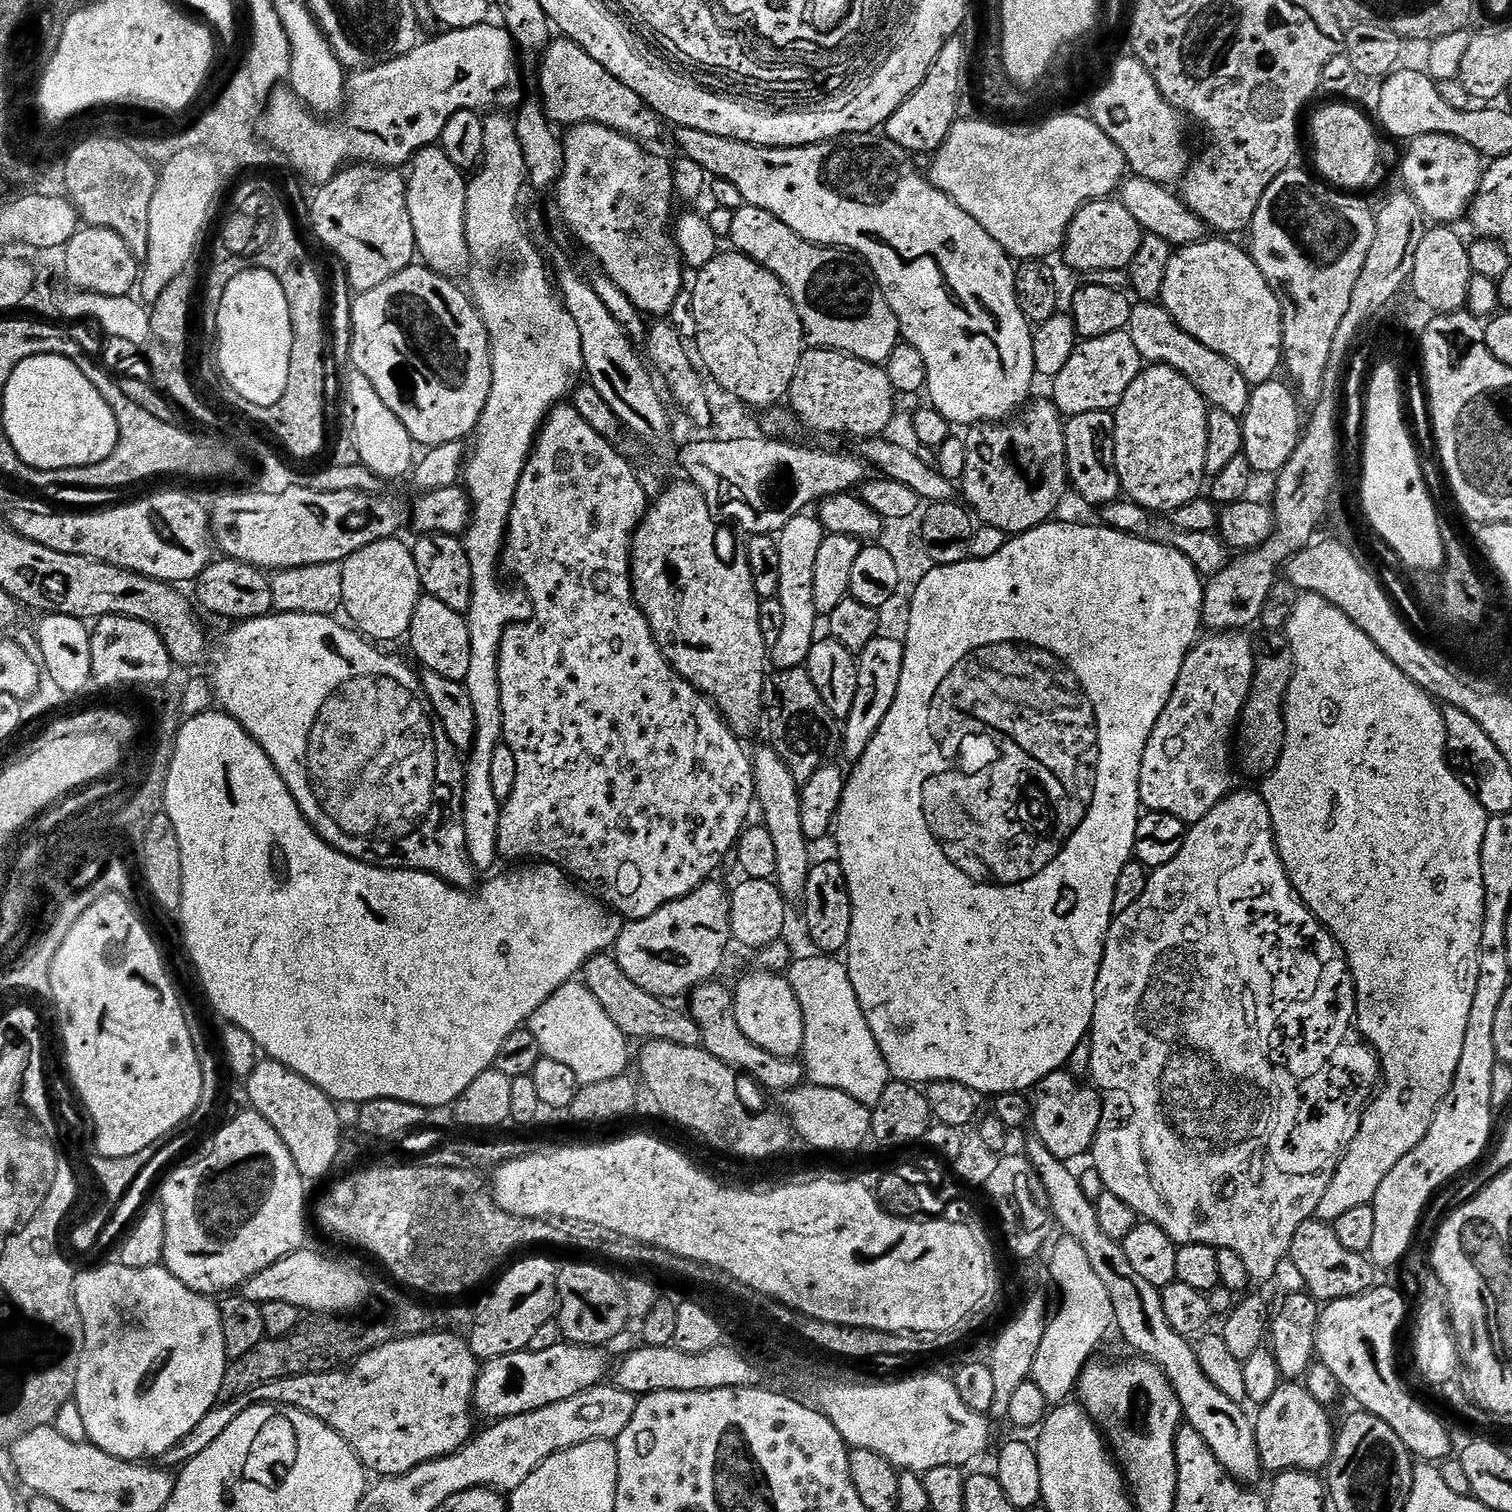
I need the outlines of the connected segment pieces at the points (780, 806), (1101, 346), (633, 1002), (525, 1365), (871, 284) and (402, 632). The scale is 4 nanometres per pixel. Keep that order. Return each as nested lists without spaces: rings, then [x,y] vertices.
[[[765,746],[765,748],[760,748],[754,752],[752,773],[756,783],[758,812],[764,815],[762,827],[766,829],[774,842],[774,854],[778,861],[778,870],[774,882],[785,898],[803,897],[806,890],[806,878],[810,878],[814,857],[812,857],[813,845],[806,838],[806,833],[802,831],[801,785],[796,783],[794,774],[787,762],[771,746]]]
[[[1127,330],[1081,339],[1074,354],[1070,354],[1070,362],[1066,362],[1062,374],[1051,381],[1050,399],[1064,418],[1091,412],[1112,412],[1120,405],[1126,390],[1130,390],[1130,382],[1134,382],[1141,370],[1138,346],[1134,346]]]
[[[600,953],[587,961],[582,973],[583,983],[596,998],[602,1003],[606,1014],[613,1019],[624,1036],[630,1040],[672,1041],[676,1045],[697,1047],[701,1043],[701,1032],[697,1022],[687,1011],[676,1008],[667,1008],[667,1004],[661,997],[654,996],[646,990],[642,990],[628,974],[621,968],[613,955]]]
[[[561,1342],[550,1350],[533,1352],[525,1350],[506,1354],[502,1358],[483,1361],[476,1374],[476,1389],[472,1395],[474,1408],[488,1422],[505,1420],[518,1414],[542,1410],[542,1406],[554,1406],[574,1394],[582,1394],[596,1387],[609,1375],[608,1356],[603,1347]]]
[[[749,204],[734,211],[730,243],[735,251],[741,252],[743,256],[749,256],[783,282],[785,290],[792,295],[809,345],[832,348],[836,352],[857,356],[871,364],[887,365],[890,354],[894,354],[897,344],[902,340],[900,323],[898,318],[894,318],[894,310],[890,310],[871,266],[863,258],[855,252],[835,246],[811,244],[809,240],[803,240],[801,236],[794,234],[794,230],[786,226],[786,222],[774,218],[774,214]]]
[[[400,538],[379,540],[355,552],[342,565],[343,611],[348,612],[347,619],[373,642],[407,637],[422,595],[411,547]]]

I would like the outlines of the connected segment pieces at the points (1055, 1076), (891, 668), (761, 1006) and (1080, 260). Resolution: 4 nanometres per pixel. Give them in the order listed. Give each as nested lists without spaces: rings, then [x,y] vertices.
[[[1061,1070],[1052,1072],[1041,1084],[1036,1085],[1034,1095],[1030,1100],[1032,1105],[1030,1124],[1031,1127],[1036,1127],[1035,1139],[1040,1140],[1042,1146],[1046,1146],[1046,1150],[1050,1150],[1050,1154],[1054,1154],[1054,1158],[1059,1160],[1073,1162],[1072,1160],[1078,1159],[1079,1156],[1087,1157],[1092,1151],[1092,1143],[1096,1141],[1104,1113],[1104,1100],[1101,1093],[1091,1083],[1073,1076],[1067,1070]]]
[[[877,634],[870,642],[870,646],[866,646],[858,653],[858,698],[854,698],[854,706],[842,724],[842,756],[852,760],[851,762],[860,761],[874,734],[878,734],[882,718],[886,718],[886,714],[890,714],[890,706],[894,706],[898,682],[902,682],[904,641],[884,635]]]
[[[755,970],[749,976],[744,976],[740,980],[740,985],[735,985],[734,995],[736,997],[736,1017],[738,1026],[754,1046],[762,1046],[775,1056],[785,1058],[796,1058],[804,1051],[804,1019],[798,998],[794,990],[788,985],[787,979],[783,975],[777,974],[772,970]]]
[[[1119,199],[1089,200],[1078,209],[1076,217],[1070,222],[1062,257],[1079,274],[1096,270],[1127,269],[1134,254],[1138,254],[1141,239],[1140,224]]]

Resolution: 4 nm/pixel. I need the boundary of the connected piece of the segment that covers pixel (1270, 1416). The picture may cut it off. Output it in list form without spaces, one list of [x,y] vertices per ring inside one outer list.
[[[1282,1382],[1278,1390],[1265,1404],[1259,1405],[1260,1412],[1254,1416],[1257,1452],[1260,1467],[1265,1473],[1279,1474],[1288,1471],[1319,1473],[1327,1469],[1336,1449],[1334,1424],[1328,1417],[1329,1409],[1319,1404],[1300,1382]]]

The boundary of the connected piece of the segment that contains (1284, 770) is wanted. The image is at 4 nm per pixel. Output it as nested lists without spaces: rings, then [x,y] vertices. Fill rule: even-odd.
[[[1313,592],[1307,593],[1306,598],[1301,598],[1294,606],[1294,614],[1290,614],[1290,622],[1286,629],[1286,635],[1292,647],[1294,666],[1296,669],[1292,675],[1288,697],[1284,699],[1286,742],[1282,750],[1282,758],[1278,758],[1278,766],[1276,767],[1275,773],[1267,777],[1266,784],[1268,784],[1268,792],[1266,791],[1264,801],[1270,810],[1272,835],[1276,841],[1276,849],[1280,855],[1280,861],[1282,861],[1284,868],[1288,871],[1288,881],[1291,882],[1292,889],[1300,896],[1300,901],[1320,919],[1321,924],[1328,929],[1330,935],[1340,943],[1340,949],[1344,951],[1344,957],[1348,960],[1348,968],[1352,971],[1352,981],[1356,987],[1356,1019],[1354,1024],[1357,1029],[1360,1027],[1360,1032],[1365,1037],[1360,1036],[1371,1045],[1379,1057],[1382,1069],[1382,1087],[1375,1093],[1371,1103],[1365,1107],[1360,1118],[1358,1134],[1348,1148],[1348,1151],[1345,1152],[1344,1157],[1340,1160],[1340,1165],[1334,1174],[1334,1178],[1330,1178],[1330,1186],[1326,1186],[1326,1194],[1322,1194],[1322,1202],[1318,1202],[1315,1219],[1325,1222],[1334,1222],[1338,1218],[1342,1218],[1342,1214],[1346,1214],[1346,1210],[1371,1204],[1373,1198],[1378,1194],[1378,1186],[1382,1186],[1382,1178],[1386,1178],[1386,1174],[1390,1174],[1390,1170],[1394,1170],[1394,1166],[1398,1166],[1398,1162],[1402,1162],[1402,1158],[1406,1158],[1406,1154],[1410,1154],[1410,1150],[1414,1150],[1414,1146],[1418,1146],[1418,1142],[1422,1142],[1422,1138],[1426,1138],[1426,1130],[1430,1130],[1430,1126],[1434,1122],[1434,1114],[1438,1110],[1442,1098],[1446,1098],[1446,1094],[1452,1088],[1454,1074],[1458,1070],[1458,1061],[1462,1058],[1462,1042],[1466,1038],[1466,1022],[1470,1018],[1470,1005],[1474,1003],[1474,990],[1472,988],[1478,986],[1478,950],[1482,946],[1482,914],[1484,913],[1482,838],[1486,838],[1486,826],[1488,825],[1489,815],[1486,809],[1478,802],[1478,798],[1460,781],[1460,777],[1457,776],[1455,768],[1452,767],[1449,761],[1446,722],[1444,721],[1444,713],[1441,705],[1433,700],[1427,692],[1422,691],[1410,678],[1406,678],[1406,674],[1402,670],[1398,670],[1398,666],[1394,666],[1394,662],[1390,662],[1390,658],[1386,658],[1386,654],[1382,654],[1382,650],[1378,650],[1378,646],[1375,642],[1360,630],[1342,610],[1338,610],[1338,606],[1334,606],[1328,602],[1326,598],[1322,598],[1318,594],[1314,594]]]

